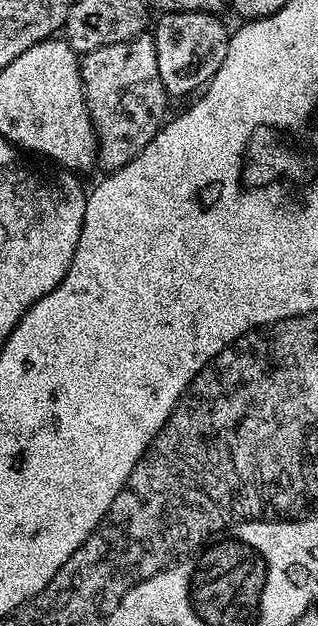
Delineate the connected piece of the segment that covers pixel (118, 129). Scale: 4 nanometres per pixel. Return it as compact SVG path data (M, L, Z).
M149 34L136 36L134 40L86 52L80 62L81 85L97 135L97 164L105 167L106 173L114 172L138 156L167 120L165 111L171 97L165 91L163 78L159 78L155 42Z

